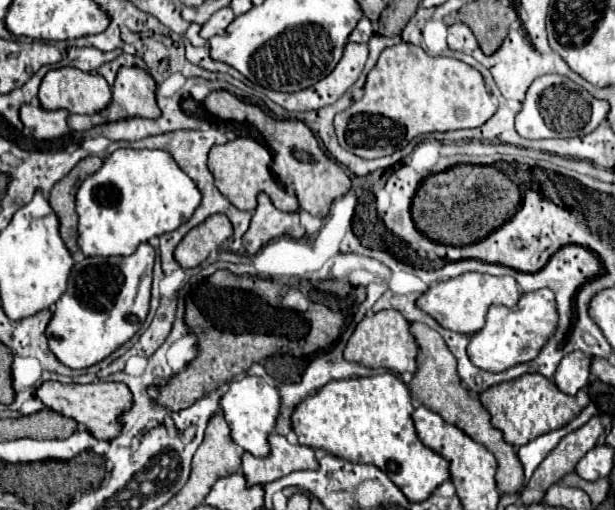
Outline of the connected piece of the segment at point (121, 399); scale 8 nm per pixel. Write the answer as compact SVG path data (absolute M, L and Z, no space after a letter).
M43 382L37 388L35 396L51 410L77 420L79 424L87 426L87 430L99 440L113 440L121 434L123 412L131 410L133 396L125 384L119 382L93 382L93 384L61 384L61 382Z

